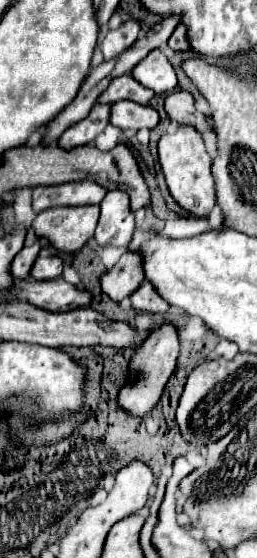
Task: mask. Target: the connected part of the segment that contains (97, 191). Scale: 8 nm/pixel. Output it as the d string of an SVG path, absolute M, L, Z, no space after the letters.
M85 179L85 181L71 181L63 185L49 185L49 187L35 187L33 191L33 211L39 213L47 207L59 205L83 205L83 203L101 203L107 189L99 183Z

